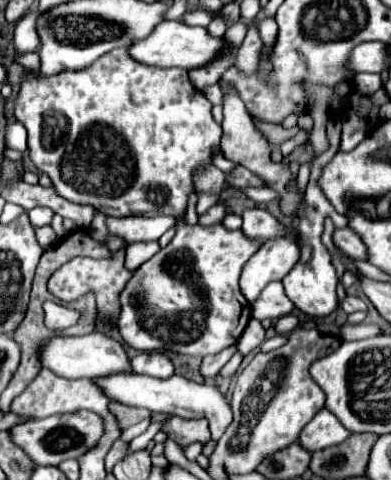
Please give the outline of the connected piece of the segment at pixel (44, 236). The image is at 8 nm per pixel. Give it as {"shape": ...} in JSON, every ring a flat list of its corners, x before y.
{"shape":[[38,227,36,229,36,239,40,243,40,247,46,251,56,243,56,233,52,227]]}

